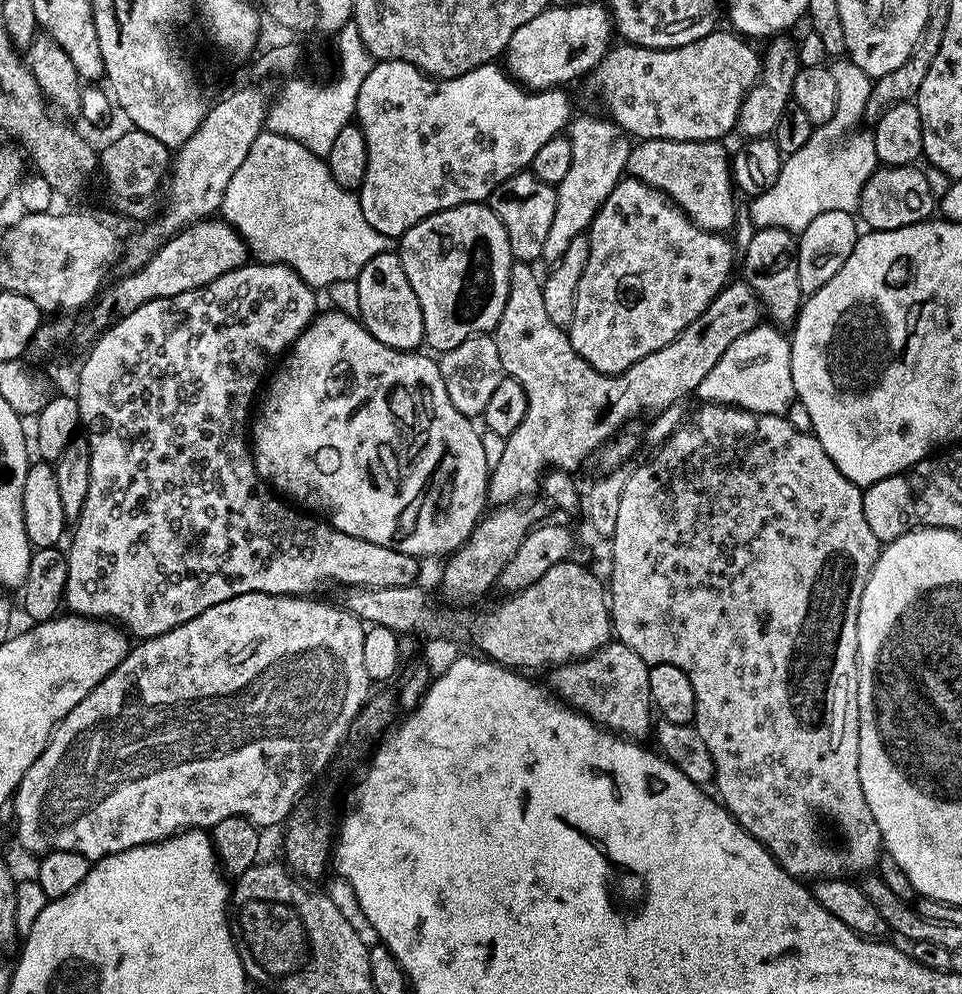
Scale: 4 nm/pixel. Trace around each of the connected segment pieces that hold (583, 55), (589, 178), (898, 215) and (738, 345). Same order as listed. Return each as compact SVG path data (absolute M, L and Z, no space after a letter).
M581 2L569 8L547 7L530 22L518 26L504 47L503 67L518 84L529 90L560 88L571 80L587 77L602 62L614 40L614 25L603 3Z
M603 115L579 116L571 121L566 132L571 150L570 171L560 184L555 185L554 222L550 226L550 234L546 234L543 255L548 262L560 260L562 254L566 254L566 246L570 246L574 238L587 233L602 202L610 198L610 190L614 190L628 166L629 137Z
M912 164L880 166L862 187L858 216L863 223L864 220L868 223L871 231L885 232L922 223L933 215L937 204L937 197L930 190L930 182L926 182L923 167Z
M761 322L738 342L730 342L730 350L718 358L714 370L702 378L694 393L697 401L706 404L733 404L747 412L783 416L796 400L792 373L792 342L779 327Z

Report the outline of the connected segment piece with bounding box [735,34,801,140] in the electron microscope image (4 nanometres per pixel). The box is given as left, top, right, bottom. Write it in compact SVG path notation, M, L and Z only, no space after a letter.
M788 34L771 37L765 43L768 45L762 48L760 78L744 95L744 101L738 110L735 131L741 132L741 137L750 140L771 137L778 126L778 118L782 118L782 110L792 100L794 78L800 73L801 67L797 41L790 37Z

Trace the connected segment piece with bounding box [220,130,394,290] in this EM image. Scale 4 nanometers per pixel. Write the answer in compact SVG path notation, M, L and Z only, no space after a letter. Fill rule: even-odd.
M267 130L254 138L254 146L250 146L246 162L234 170L234 178L230 178L230 186L226 186L220 212L228 225L235 228L236 233L243 238L249 253L259 263L286 264L314 290L328 288L331 284L344 284L347 280L348 283L355 281L362 266L366 266L370 258L391 252L394 248L393 237L374 230L374 226L366 222L359 195L338 186L338 182L334 182L334 174L330 174L323 159L306 158L301 144Z

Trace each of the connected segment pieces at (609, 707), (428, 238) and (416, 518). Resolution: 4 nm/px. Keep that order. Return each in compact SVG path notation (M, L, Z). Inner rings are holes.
M609 642L581 660L555 665L547 673L546 684L570 708L588 716L601 728L626 736L629 740L644 742L654 732L654 709L650 698L650 665L642 662L630 646Z
M487 203L459 204L457 208L436 212L410 226L410 230L399 237L398 255L402 270L406 270L406 278L410 278L410 286L414 286L414 294L418 294L418 306L422 306L424 319L424 344L432 347L433 353L454 350L454 346L466 342L466 338L471 336L495 333L502 310L506 310L510 270L514 261L510 238Z
M321 311L284 353L279 361L280 369L278 364L271 373L266 391L263 393L264 401L262 396L250 424L250 447L252 461L256 463L256 473L263 478L269 488L301 509L323 514L327 523L333 528L342 530L342 534L374 542L374 546L390 546L390 550L398 550L402 554L410 554L417 558L423 556L444 558L463 546L466 538L470 538L470 534L485 515L490 469L486 464L485 451L480 441L481 433L472 425L475 423L469 417L454 410L454 402L450 402L450 394L446 394L446 382L442 382L439 363L431 355L423 356L422 353L420 350L399 352L396 348L378 342L378 338L371 336L355 315Z

